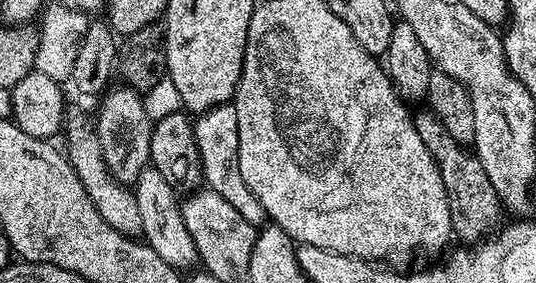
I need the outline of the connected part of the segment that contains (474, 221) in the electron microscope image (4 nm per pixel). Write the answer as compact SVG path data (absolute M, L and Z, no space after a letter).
M429 108L419 109L423 110L414 111L413 114L417 136L421 136L421 141L425 143L425 148L429 148L429 156L433 156L433 160L439 166L441 180L445 184L445 192L449 200L451 228L454 237L456 239L460 238L463 241L460 243L463 244L478 244L491 238L500 229L501 223L504 221L502 218L503 214L505 215L505 207L500 202L493 184L489 184L489 176L485 176L485 168L481 168L481 160L464 143L453 140L453 136L449 136L449 132L445 132L445 124L441 124L441 120L433 111Z

